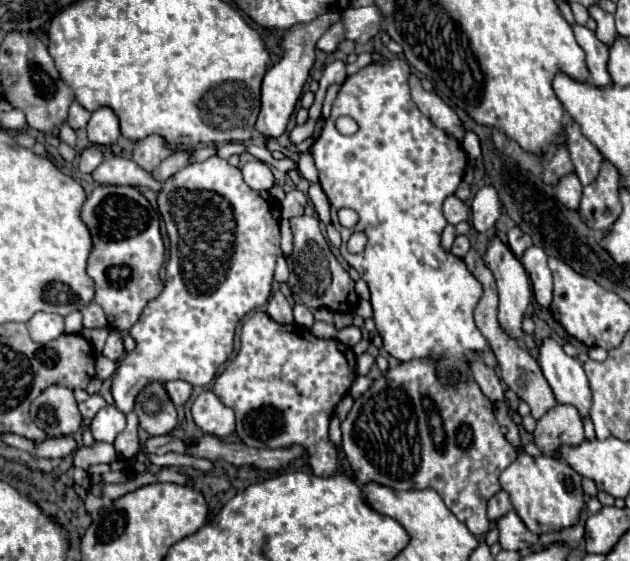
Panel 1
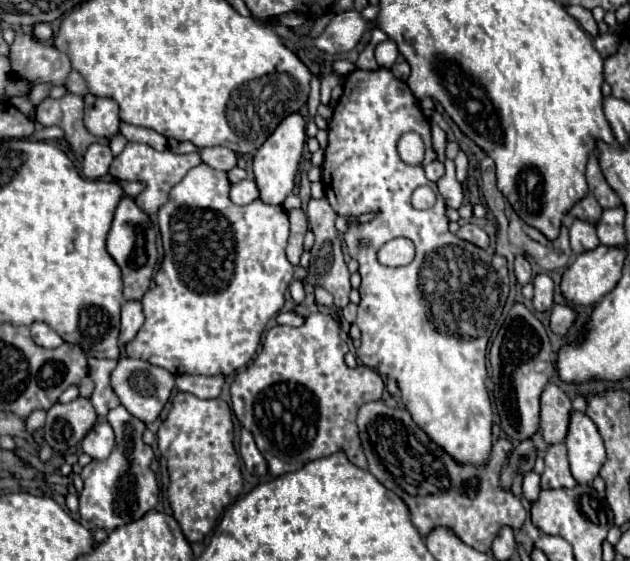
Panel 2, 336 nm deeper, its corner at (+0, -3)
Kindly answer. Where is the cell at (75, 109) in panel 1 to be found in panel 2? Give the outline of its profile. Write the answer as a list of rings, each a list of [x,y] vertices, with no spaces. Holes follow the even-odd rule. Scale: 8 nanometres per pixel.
[[[72,70],[72,74],[68,76],[68,82],[66,82],[66,90],[68,90],[70,94],[82,96],[82,98],[88,94],[88,88],[86,88],[86,82],[84,82],[84,78],[82,78],[78,72],[74,72],[74,70]]]

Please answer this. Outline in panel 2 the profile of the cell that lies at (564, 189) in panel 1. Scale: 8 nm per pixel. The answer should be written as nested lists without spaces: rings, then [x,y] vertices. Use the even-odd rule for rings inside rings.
[[[576,218],[570,226],[570,246],[572,246],[572,250],[576,254],[580,254],[580,252],[596,248],[598,244],[600,242],[598,242],[598,236],[596,236],[596,228],[590,222]]]

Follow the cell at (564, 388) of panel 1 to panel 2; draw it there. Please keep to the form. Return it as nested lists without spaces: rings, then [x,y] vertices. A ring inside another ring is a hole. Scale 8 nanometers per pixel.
[[[578,410],[570,412],[570,426],[564,444],[568,448],[572,476],[578,482],[590,484],[604,464],[606,452],[600,432],[588,414]]]

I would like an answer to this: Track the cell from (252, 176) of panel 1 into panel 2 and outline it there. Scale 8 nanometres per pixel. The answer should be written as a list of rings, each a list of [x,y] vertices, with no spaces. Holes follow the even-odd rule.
[[[246,178],[246,180],[238,182],[238,184],[234,184],[232,190],[230,190],[232,202],[240,204],[240,206],[254,202],[258,196],[260,196],[260,192],[258,192],[258,186],[256,186],[256,182],[252,178]]]

